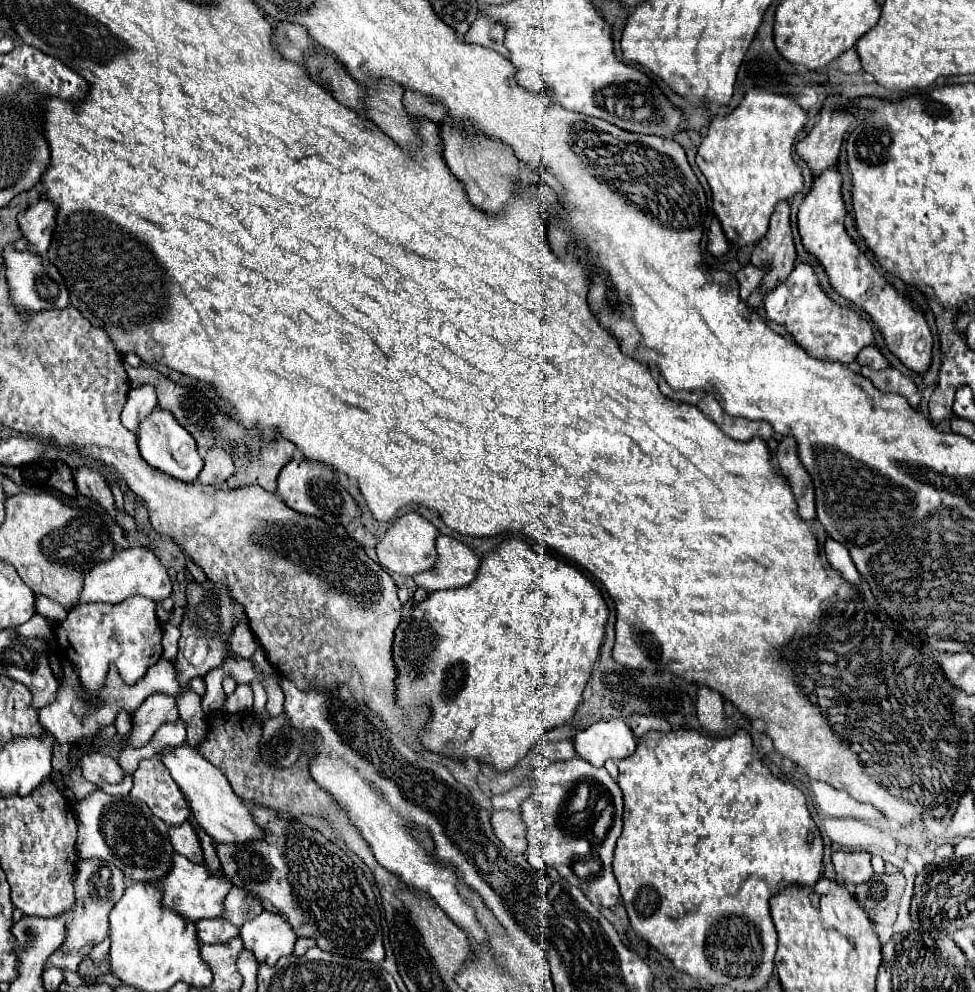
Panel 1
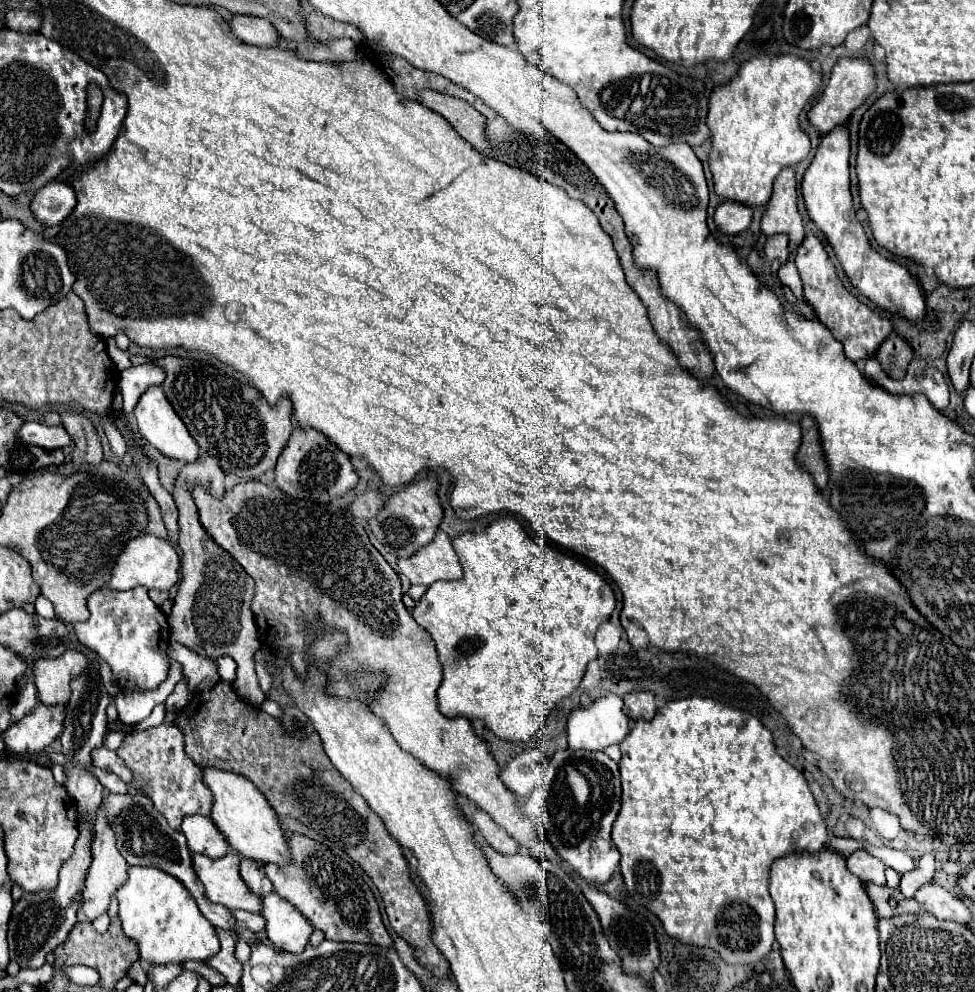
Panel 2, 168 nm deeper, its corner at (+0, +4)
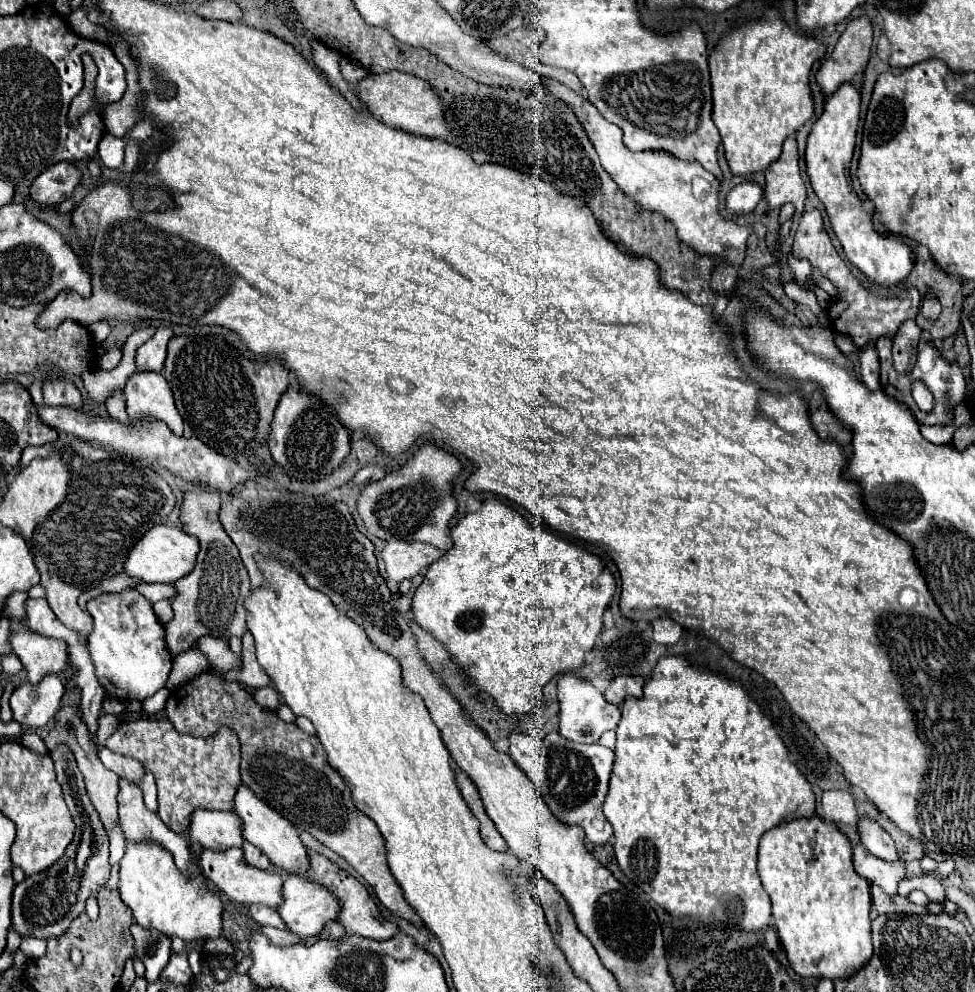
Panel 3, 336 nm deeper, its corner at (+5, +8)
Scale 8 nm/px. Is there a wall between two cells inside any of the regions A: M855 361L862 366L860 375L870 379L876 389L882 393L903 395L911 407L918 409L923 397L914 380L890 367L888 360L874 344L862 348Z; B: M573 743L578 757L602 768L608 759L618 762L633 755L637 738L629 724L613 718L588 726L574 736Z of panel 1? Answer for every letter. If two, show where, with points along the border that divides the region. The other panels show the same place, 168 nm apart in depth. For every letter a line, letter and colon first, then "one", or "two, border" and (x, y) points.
A: two, border (888, 365), (886, 368), (880, 369), (866, 365), (862, 366)
B: one

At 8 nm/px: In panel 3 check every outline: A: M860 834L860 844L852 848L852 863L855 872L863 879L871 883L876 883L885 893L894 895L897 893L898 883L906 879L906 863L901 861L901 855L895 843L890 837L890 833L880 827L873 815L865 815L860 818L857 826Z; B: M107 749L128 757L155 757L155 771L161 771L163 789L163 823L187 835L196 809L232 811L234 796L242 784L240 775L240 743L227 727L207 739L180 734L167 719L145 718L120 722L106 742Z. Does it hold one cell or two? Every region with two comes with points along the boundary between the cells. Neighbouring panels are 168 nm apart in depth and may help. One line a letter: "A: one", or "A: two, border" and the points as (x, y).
A: two, border (860, 844), (879, 858), (894, 863), (900, 862)
B: one

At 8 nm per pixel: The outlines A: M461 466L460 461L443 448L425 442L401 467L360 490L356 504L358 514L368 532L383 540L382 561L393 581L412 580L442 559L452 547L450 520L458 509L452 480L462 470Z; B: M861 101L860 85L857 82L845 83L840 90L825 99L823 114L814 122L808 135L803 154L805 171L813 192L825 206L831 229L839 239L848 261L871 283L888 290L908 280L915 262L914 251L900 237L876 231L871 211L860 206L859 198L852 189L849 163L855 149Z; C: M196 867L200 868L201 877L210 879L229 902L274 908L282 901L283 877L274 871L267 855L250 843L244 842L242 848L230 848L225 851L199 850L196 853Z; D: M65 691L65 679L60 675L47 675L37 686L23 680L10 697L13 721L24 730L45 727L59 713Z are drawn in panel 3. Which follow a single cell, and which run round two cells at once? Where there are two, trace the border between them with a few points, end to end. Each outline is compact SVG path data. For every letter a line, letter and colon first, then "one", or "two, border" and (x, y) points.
A: two, border (384, 542), (391, 538), (408, 541), (419, 540), (446, 550)
B: one
C: two, border (242, 848), (243, 858), (248, 864), (257, 869), (272, 869)
D: one

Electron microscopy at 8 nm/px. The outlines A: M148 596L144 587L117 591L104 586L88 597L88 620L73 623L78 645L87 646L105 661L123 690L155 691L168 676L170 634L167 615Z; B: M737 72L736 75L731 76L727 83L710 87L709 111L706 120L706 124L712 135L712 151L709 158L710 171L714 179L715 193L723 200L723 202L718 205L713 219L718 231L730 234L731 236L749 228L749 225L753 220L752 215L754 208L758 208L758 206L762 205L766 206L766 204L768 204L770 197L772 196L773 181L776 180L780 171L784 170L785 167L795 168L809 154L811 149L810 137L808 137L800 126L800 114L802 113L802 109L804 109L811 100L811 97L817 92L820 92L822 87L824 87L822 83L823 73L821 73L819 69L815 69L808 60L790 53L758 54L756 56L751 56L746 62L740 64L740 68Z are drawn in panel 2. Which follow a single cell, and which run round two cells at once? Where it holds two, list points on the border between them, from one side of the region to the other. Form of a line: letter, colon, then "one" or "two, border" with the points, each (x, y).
A: one
B: two, border (723, 200), (731, 199), (744, 202), (753, 208)

